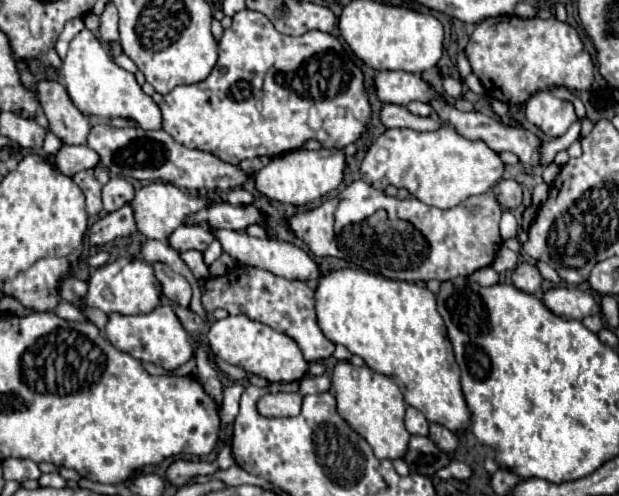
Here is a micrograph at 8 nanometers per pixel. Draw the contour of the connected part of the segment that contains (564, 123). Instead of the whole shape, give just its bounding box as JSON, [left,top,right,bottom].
[525,91,577,137]

